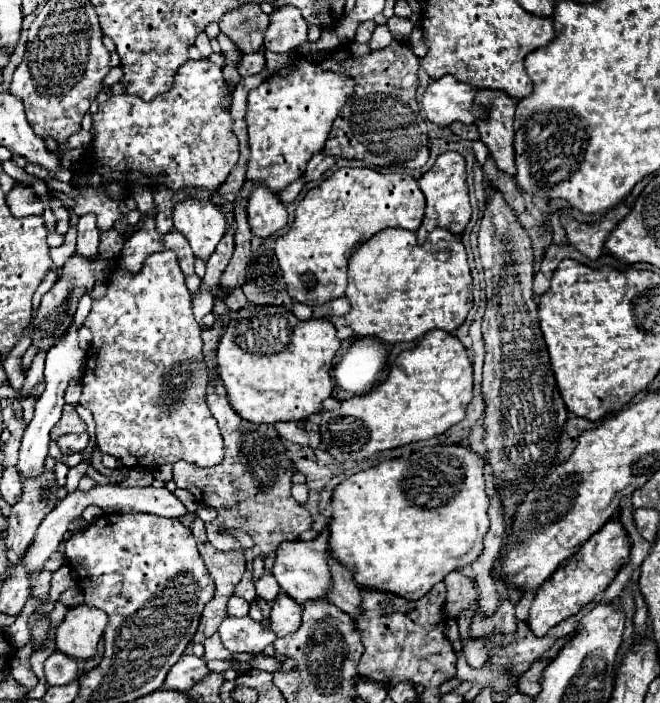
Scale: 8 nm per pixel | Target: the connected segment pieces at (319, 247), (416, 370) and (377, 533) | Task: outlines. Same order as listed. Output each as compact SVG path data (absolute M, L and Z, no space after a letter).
M340 168L320 186L306 192L296 208L296 220L288 234L280 236L274 246L274 254L284 272L284 280L290 286L288 292L294 302L320 306L344 296L346 290L346 266L352 252L370 240L376 232L386 228L404 228L416 232L424 218L424 196L418 182L410 174L380 174L370 168Z
M430 330L414 348L398 354L386 382L376 386L368 394L344 400L338 410L322 412L322 424L320 424L322 444L338 462L362 460L382 450L406 446L410 442L420 442L444 434L450 426L464 420L466 406L470 404L470 400L472 400L472 362L468 358L466 348L456 336L448 332Z
M448 444L448 446L434 446L434 448L422 448L412 452L408 458L396 458L396 460L388 460L382 462L374 468L368 468L364 472L358 472L346 480L342 480L332 494L332 518L328 524L330 530L330 540L328 540L328 550L332 556L336 556L336 560L340 560L340 564L344 564L354 580L358 582L360 588L366 590L378 590L378 592L392 592L396 596L402 596L406 600L420 600L422 596L426 596L426 592L430 592L438 582L442 582L450 572L472 564L480 552L482 552L482 540L490 528L488 522L488 496L484 492L484 460L474 454L472 450L460 446L460 444Z

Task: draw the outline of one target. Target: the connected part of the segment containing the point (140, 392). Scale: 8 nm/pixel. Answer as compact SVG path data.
M156 252L152 256L146 258L142 272L138 274L128 274L122 272L120 268L114 268L112 274L108 276L108 290L106 296L100 300L94 300L92 304L92 312L86 318L84 326L88 326L92 330L92 346L88 352L88 360L86 360L86 370L84 370L84 378L82 378L82 406L88 408L94 414L94 422L96 422L96 444L100 448L102 454L110 454L114 458L118 458L122 462L122 466L126 468L156 468L162 464L174 464L178 460L186 460L194 466L200 468L208 468L208 466L216 466L222 462L224 456L224 444L222 444L222 436L220 430L216 426L216 418L210 414L210 408L206 404L206 384L208 384L208 368L202 356L202 338L200 338L200 326L192 314L192 294L188 292L186 284L184 284L184 274L178 266L176 254L174 252Z

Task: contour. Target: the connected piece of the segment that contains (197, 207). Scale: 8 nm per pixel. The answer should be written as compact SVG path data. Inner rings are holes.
M188 198L174 208L174 228L184 234L194 256L206 262L226 232L226 218L210 200Z

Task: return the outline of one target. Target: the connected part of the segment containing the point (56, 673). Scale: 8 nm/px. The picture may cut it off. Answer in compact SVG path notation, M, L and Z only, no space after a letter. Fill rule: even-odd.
M54 652L44 662L44 676L46 676L46 682L50 686L70 684L70 682L74 682L78 678L78 664L76 664L74 658L70 658L70 656L62 654L62 652Z

